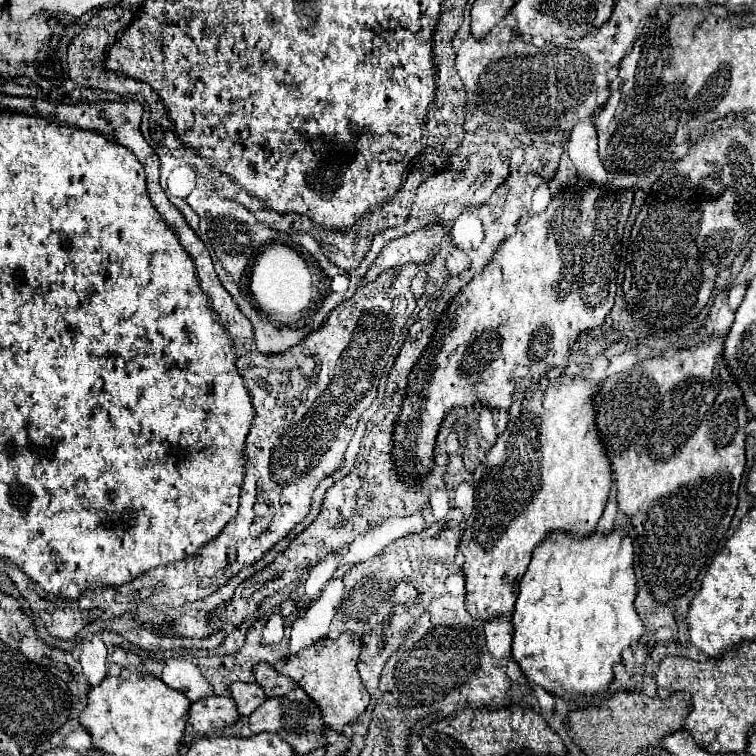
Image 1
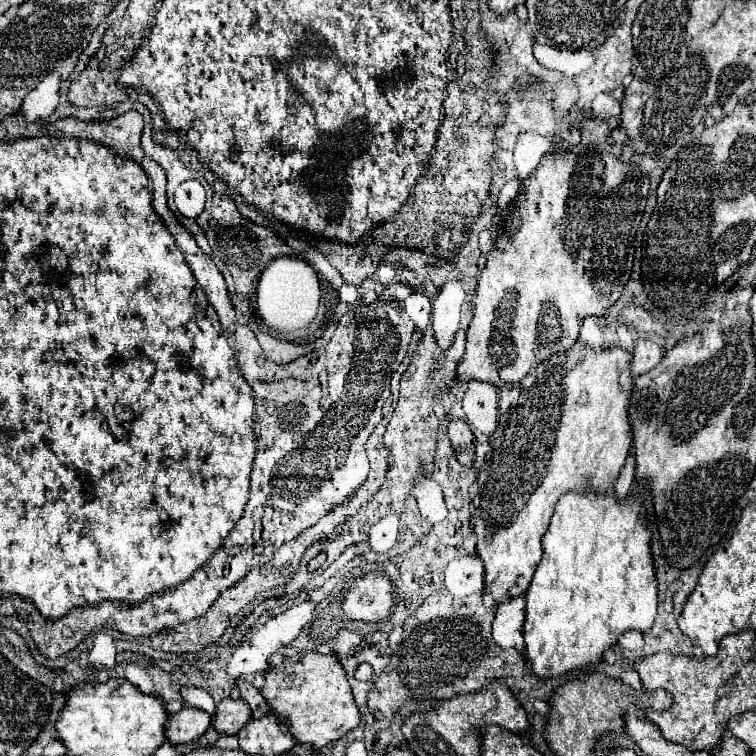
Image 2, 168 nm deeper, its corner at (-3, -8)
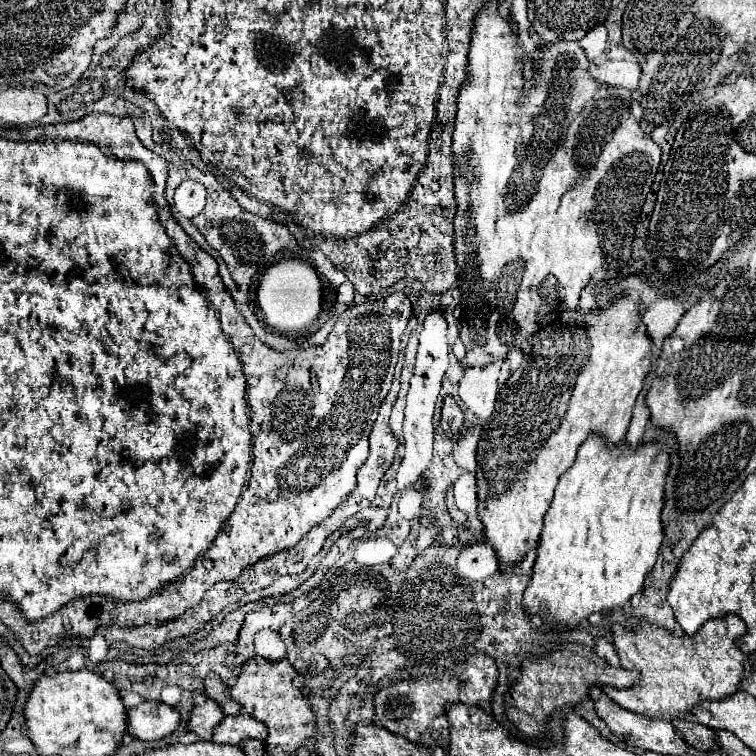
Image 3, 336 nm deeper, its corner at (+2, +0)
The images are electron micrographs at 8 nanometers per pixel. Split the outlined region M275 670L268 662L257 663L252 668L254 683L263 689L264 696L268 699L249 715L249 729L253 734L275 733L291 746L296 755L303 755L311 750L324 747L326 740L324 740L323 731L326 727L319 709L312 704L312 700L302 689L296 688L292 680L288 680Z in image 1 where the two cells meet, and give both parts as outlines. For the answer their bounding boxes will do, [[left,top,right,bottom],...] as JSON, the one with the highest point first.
[[252,662,296,697],[249,688,326,755]]

